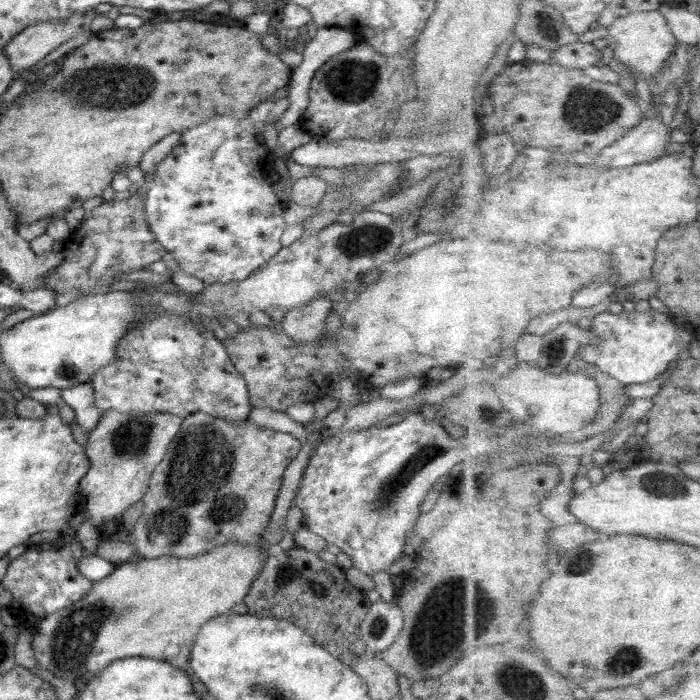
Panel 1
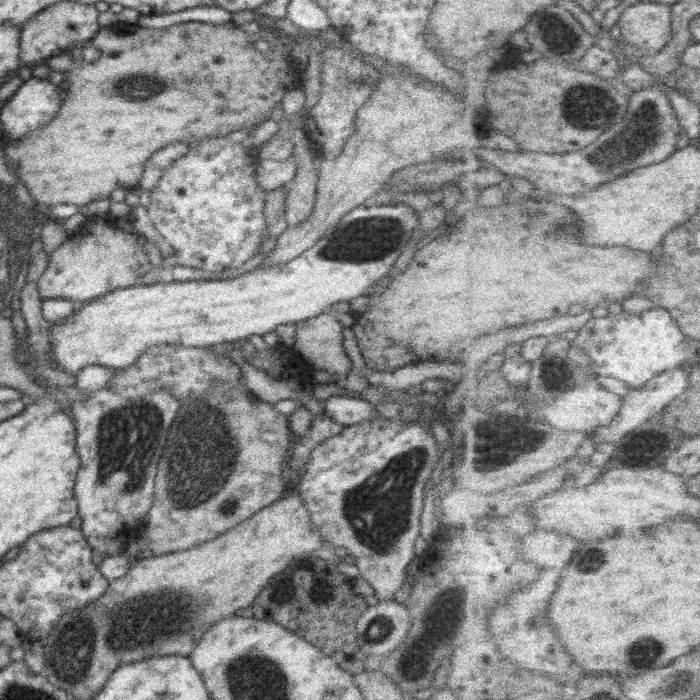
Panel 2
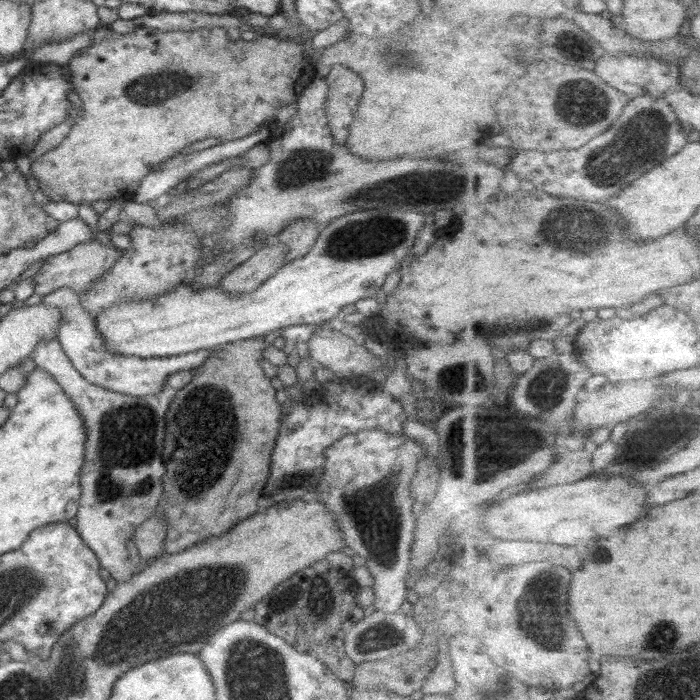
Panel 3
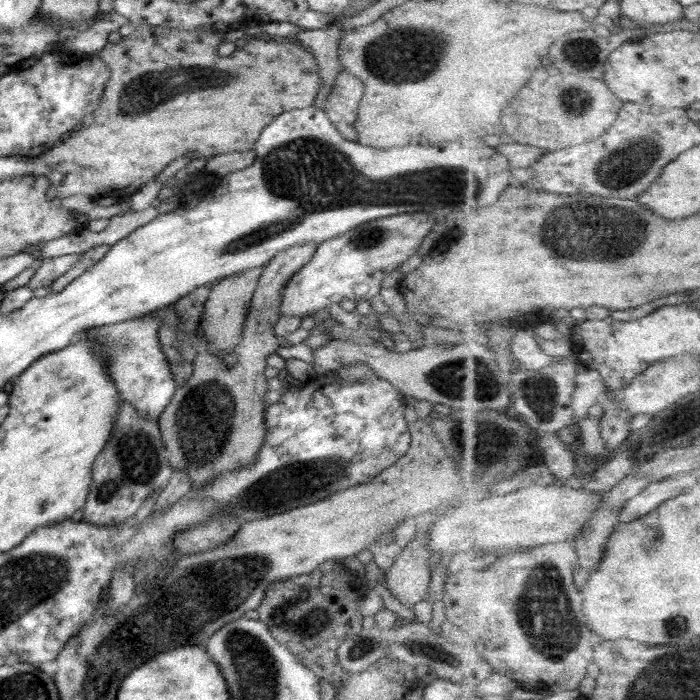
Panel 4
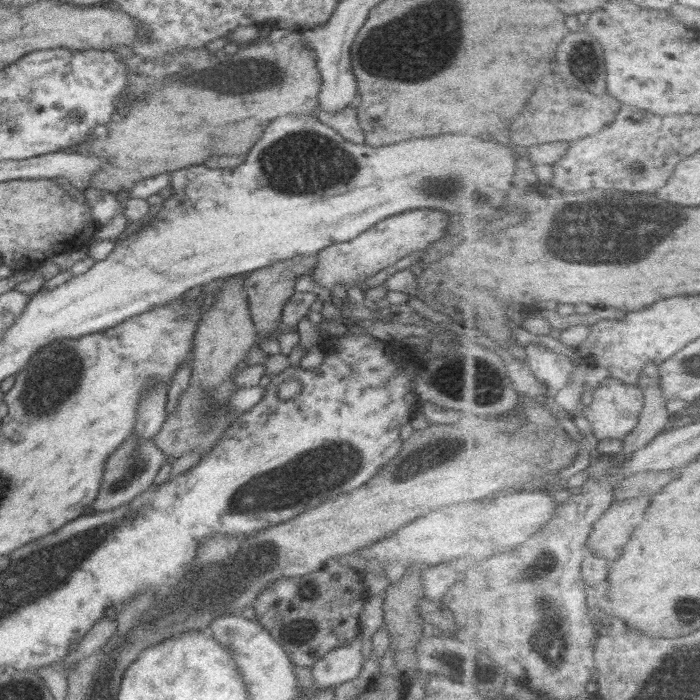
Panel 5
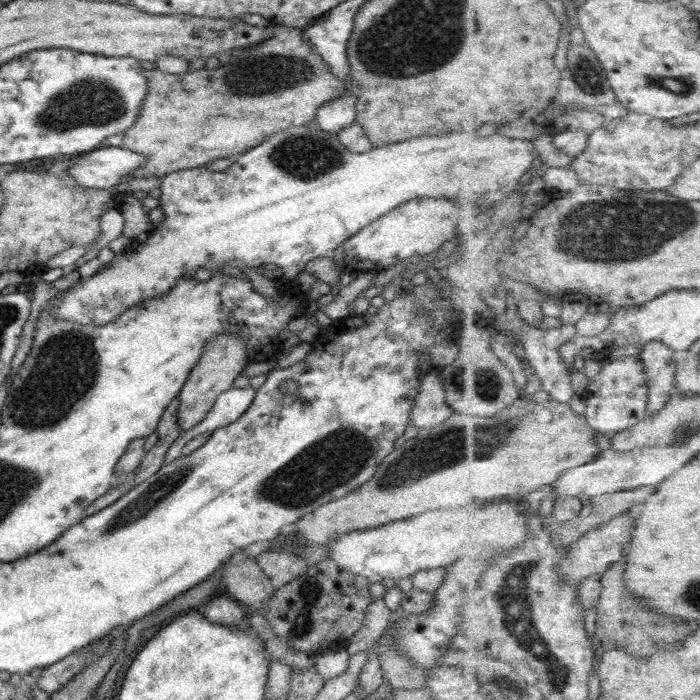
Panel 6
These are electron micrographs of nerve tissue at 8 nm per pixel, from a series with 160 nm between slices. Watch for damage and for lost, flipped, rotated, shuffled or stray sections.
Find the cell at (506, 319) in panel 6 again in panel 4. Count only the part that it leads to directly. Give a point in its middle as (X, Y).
(530, 355)

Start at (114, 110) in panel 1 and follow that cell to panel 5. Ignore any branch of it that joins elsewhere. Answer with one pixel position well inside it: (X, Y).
(177, 111)

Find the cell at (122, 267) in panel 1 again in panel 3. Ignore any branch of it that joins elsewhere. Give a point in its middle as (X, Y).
(86, 263)

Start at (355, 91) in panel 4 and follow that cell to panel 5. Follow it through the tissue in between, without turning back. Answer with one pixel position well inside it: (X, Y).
(345, 123)

